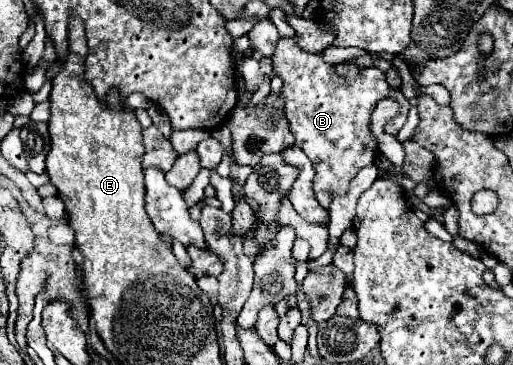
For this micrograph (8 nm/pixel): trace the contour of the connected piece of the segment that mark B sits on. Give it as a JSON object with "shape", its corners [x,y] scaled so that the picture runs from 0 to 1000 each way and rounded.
{"shape":[[[579,101],[571,107],[544,107],[536,151],[528,156],[532,167],[532,195],[552,216],[552,266],[556,266],[556,321],[563,332],[563,353],[575,375],[575,397],[591,408],[591,419],[606,436],[618,479],[610,496],[614,540],[626,556],[626,567],[641,573],[641,556],[653,534],[673,534],[680,518],[684,490],[704,458],[727,452],[731,447],[731,419],[735,419],[735,392],[727,386],[727,370],[719,364],[719,321],[731,299],[731,288],[747,266],[762,266],[766,277],[778,282],[778,315],[758,326],[750,337],[750,364],[774,370],[774,359],[789,342],[793,332],[793,304],[797,304],[797,277],[782,249],[770,249],[754,233],[750,200],[731,189],[731,184],[696,184],[688,173],[657,173],[641,178],[630,167],[630,151],[606,151],[591,140],[579,123]]]}

